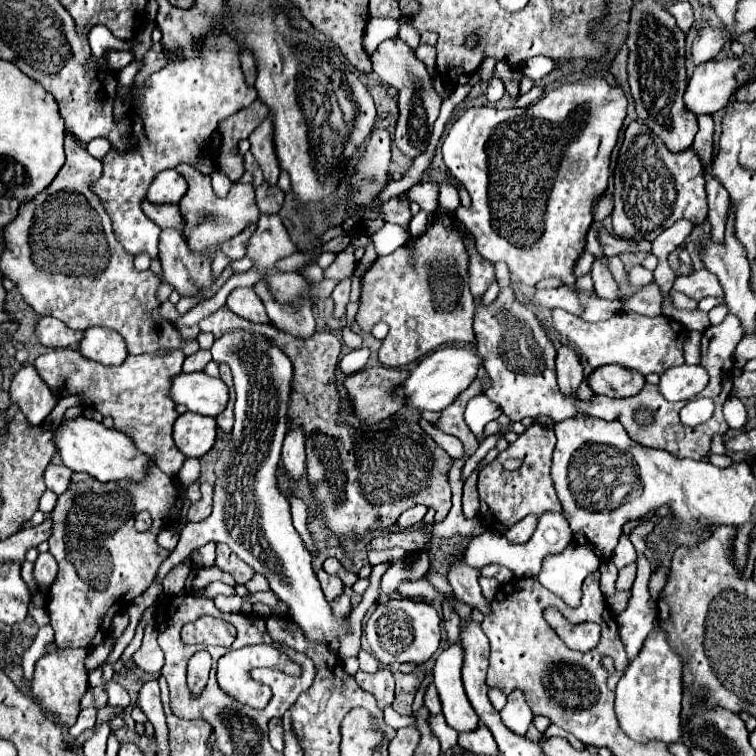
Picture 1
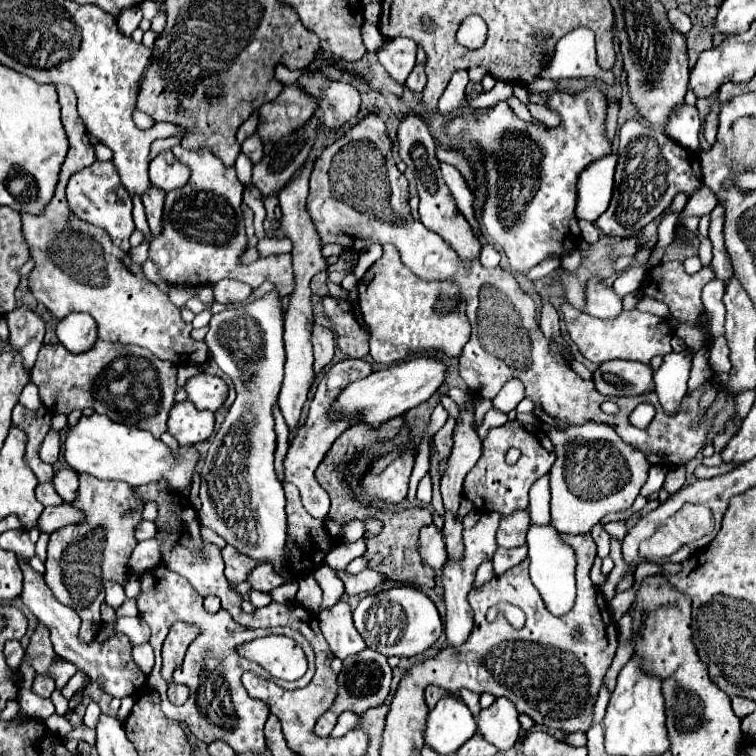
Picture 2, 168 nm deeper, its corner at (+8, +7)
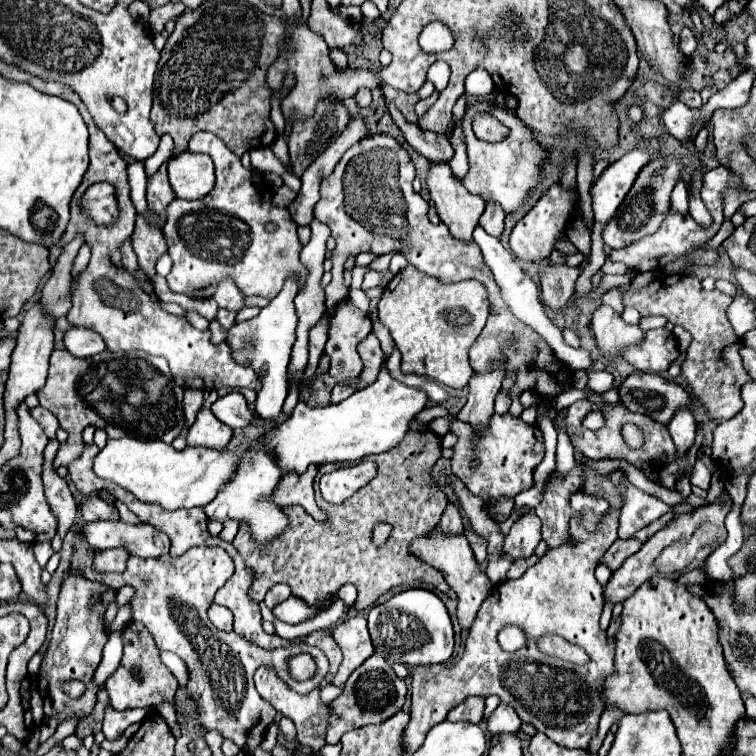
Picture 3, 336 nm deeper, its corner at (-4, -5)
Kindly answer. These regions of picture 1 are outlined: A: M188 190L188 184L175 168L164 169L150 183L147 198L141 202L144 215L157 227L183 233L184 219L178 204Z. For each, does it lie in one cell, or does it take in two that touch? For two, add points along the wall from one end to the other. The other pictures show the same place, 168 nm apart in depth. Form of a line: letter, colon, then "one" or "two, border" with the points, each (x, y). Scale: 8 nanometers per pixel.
A: two, border (146, 198), (155, 203), (176, 204)

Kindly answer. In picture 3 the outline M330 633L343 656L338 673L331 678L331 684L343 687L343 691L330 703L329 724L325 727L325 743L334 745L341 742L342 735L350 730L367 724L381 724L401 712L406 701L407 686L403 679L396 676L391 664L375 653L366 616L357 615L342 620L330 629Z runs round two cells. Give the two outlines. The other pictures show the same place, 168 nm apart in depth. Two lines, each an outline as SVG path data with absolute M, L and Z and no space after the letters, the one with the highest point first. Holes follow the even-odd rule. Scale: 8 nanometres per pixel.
M357 615L342 620L330 629L330 633L343 656L338 673L331 678L331 684L343 687L353 670L375 653L367 627L367 617Z
M374 653L364 660L344 683L342 693L330 703L329 724L325 727L325 743L334 745L341 742L342 735L350 730L367 724L381 724L401 712L407 692L404 682L396 676L391 664L388 664L380 654Z

